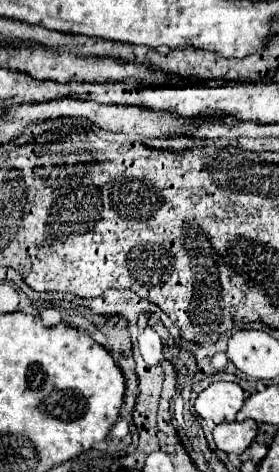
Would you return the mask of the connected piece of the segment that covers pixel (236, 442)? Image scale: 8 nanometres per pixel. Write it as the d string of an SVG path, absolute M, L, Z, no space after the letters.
M254 420L218 424L214 428L214 442L222 452L240 456L244 450L250 448L256 434L258 434L258 424Z

